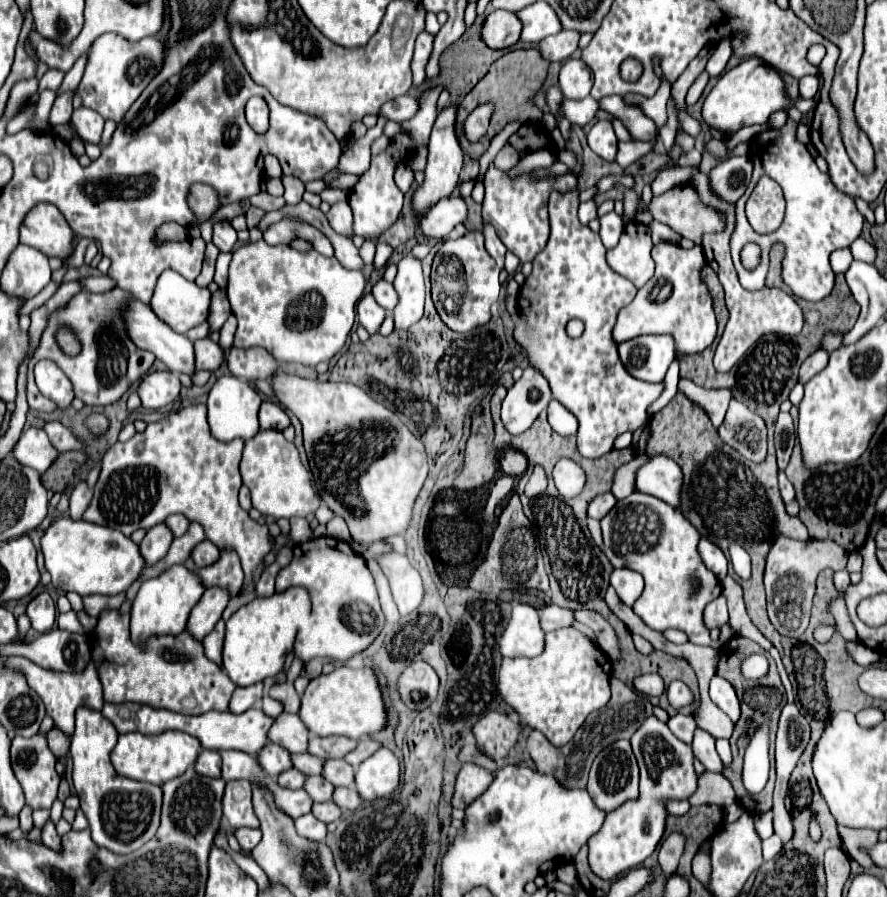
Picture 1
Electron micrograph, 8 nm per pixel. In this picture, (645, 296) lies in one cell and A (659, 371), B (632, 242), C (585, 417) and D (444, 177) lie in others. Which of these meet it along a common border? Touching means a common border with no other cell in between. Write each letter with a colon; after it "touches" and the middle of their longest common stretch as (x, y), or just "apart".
A: touches (655, 334)
B: touches (653, 269)
C: touches (616, 318)
D: apart

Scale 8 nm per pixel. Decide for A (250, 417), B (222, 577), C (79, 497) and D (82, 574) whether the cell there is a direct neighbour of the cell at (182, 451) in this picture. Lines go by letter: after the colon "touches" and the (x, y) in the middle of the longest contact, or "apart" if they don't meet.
A: touches (212, 432)
B: touches (239, 562)
C: touches (89, 503)
D: touches (106, 527)

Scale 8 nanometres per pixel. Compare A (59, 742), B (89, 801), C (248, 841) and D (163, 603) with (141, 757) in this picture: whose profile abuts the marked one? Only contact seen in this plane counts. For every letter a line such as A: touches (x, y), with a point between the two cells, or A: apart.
A: apart
B: touches (124, 776)
C: apart
D: apart

